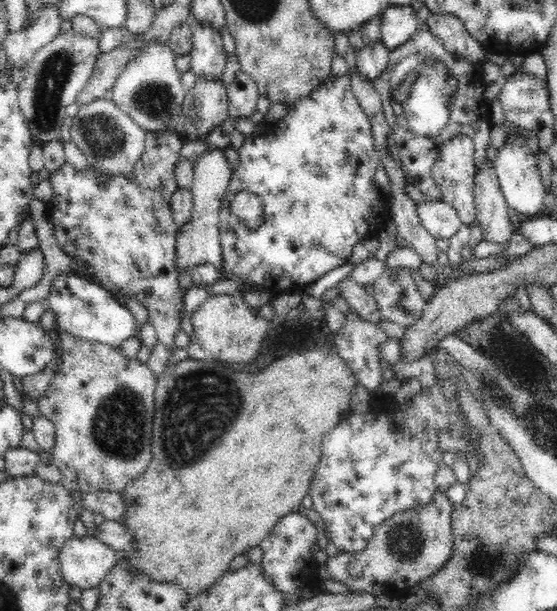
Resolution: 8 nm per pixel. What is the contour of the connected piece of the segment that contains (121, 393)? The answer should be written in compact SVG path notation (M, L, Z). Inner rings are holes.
M58 332L60 341L62 343L61 364L57 374L50 380L47 389L43 396L37 400L41 414L51 420L55 427L56 442L53 451L50 453L52 463L59 468L62 473L61 484L72 494L74 491L79 490L82 494L89 494L93 491L117 491L121 492L129 483L133 482L135 478L139 478L145 472L145 468L151 462L153 456L153 418L155 416L155 392L157 378L153 375L153 371L145 363L141 363L137 358L127 359L119 346L107 346L100 342L89 342L75 338L73 335L65 332Z

